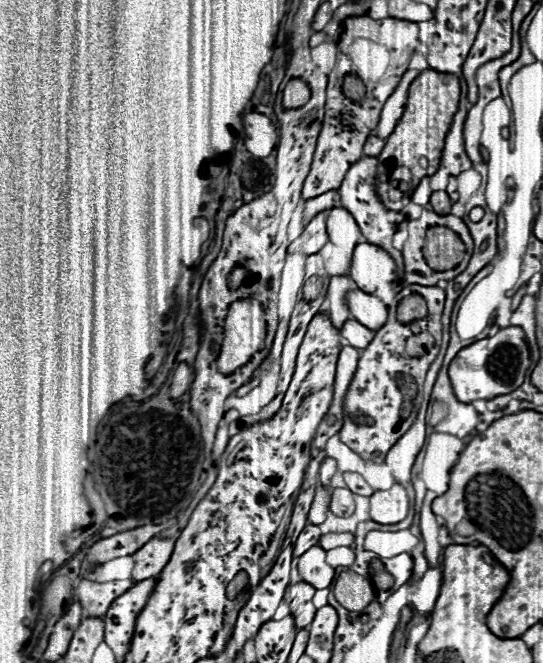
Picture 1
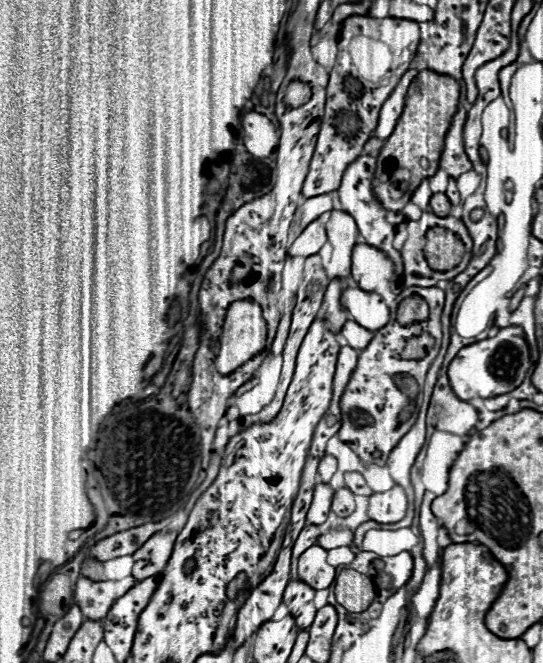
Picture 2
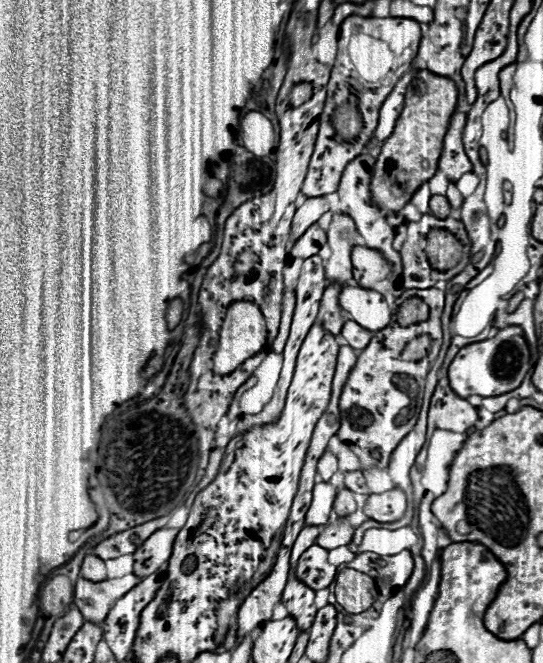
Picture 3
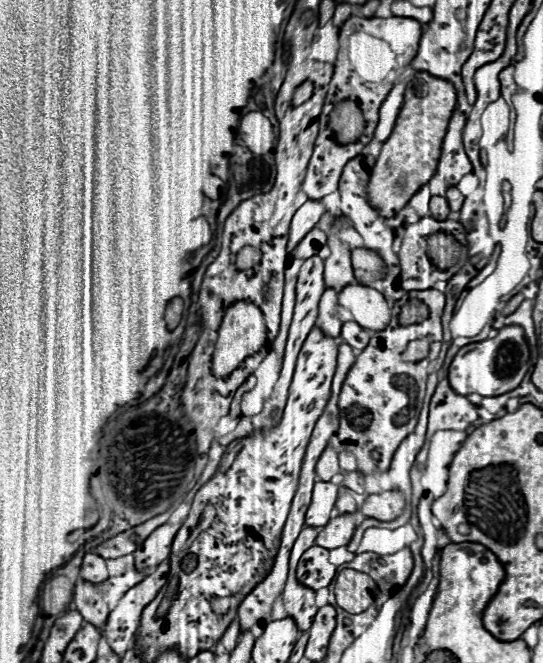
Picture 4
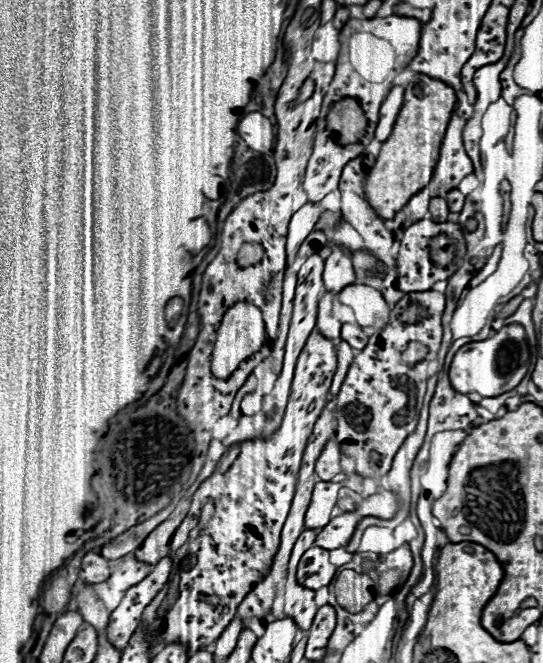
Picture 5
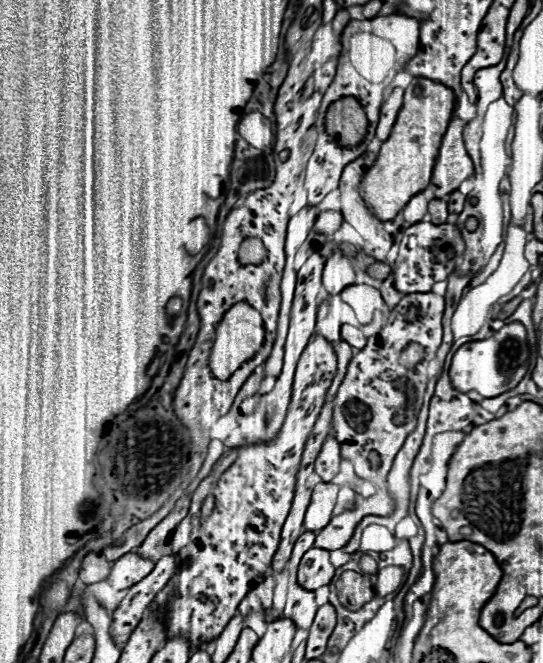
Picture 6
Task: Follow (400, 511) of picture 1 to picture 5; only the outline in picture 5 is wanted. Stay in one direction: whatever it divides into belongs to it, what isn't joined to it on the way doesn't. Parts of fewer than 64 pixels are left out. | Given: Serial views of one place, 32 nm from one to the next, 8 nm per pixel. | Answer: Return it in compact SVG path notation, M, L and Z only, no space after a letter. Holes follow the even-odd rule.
M380 488L374 496L366 498L360 506L360 510L364 512L364 516L378 516L378 518L392 518L400 508L398 498L392 492L386 492L384 488Z

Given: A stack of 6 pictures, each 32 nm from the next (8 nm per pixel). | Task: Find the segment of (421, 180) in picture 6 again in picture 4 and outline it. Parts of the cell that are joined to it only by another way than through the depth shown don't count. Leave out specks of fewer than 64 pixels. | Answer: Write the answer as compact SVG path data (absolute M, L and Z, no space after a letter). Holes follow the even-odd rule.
M418 72L416 74L416 82L412 82L412 80L408 82L406 94L404 94L404 106L400 110L396 126L394 126L390 138L382 144L382 152L380 152L372 172L370 172L370 180L368 180L368 186L366 186L368 202L380 212L380 216L392 218L394 214L382 214L382 208L404 208L408 204L408 200L424 184L430 182L430 178L436 172L442 140L444 140L446 128L448 128L448 120L450 120L450 116L454 112L454 106L456 106L456 90L446 80L436 80L434 76L428 76L426 72Z

